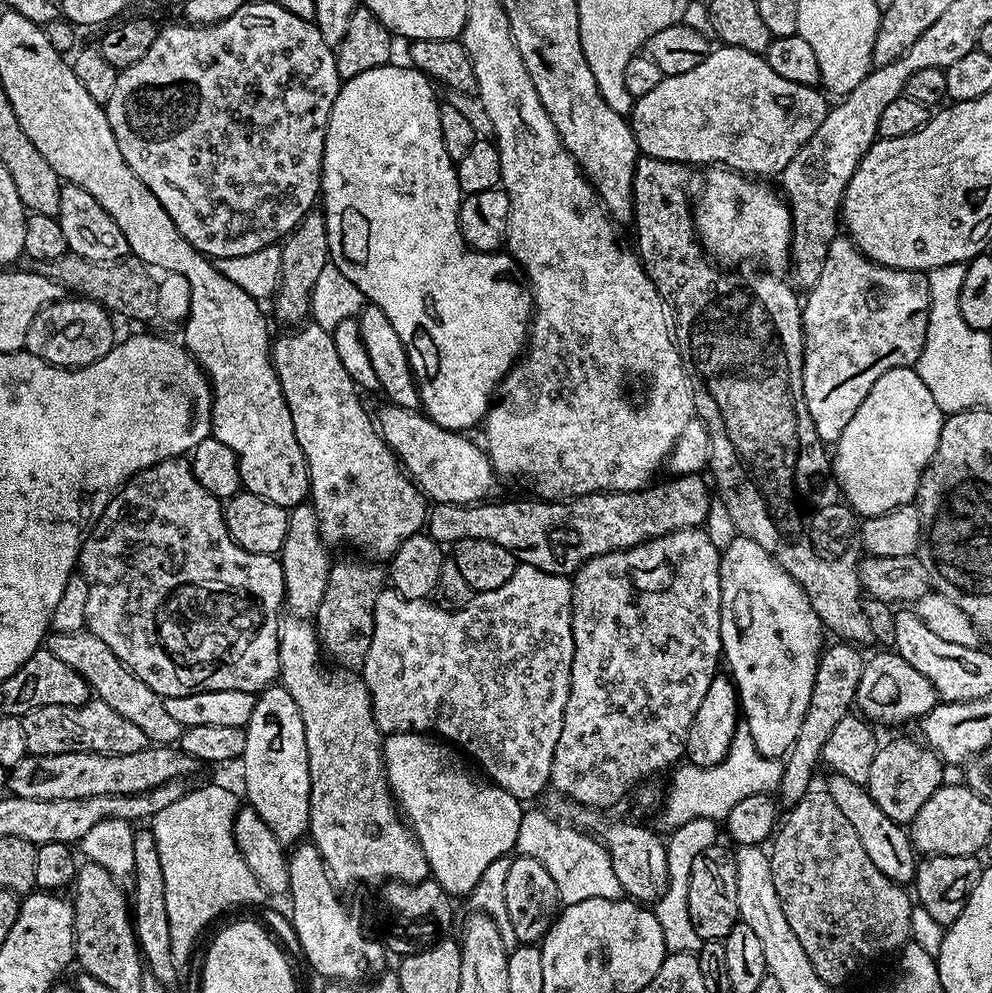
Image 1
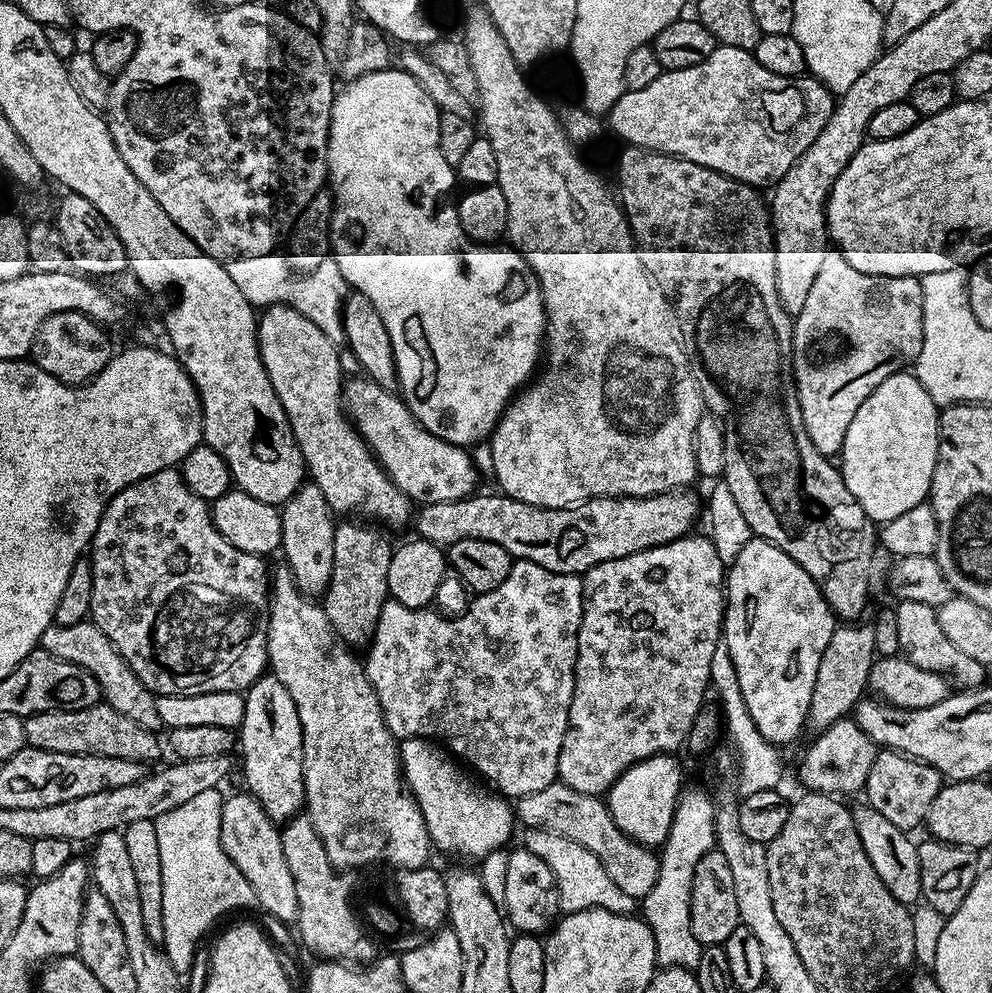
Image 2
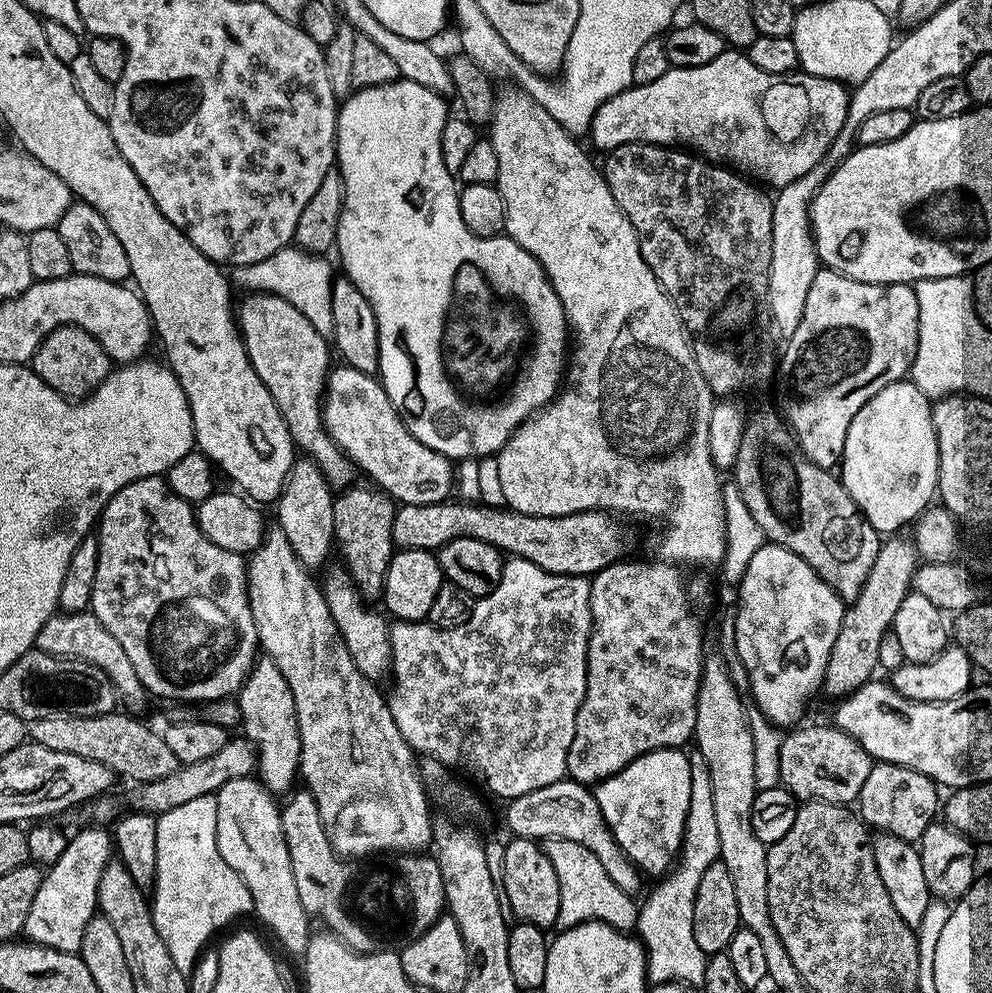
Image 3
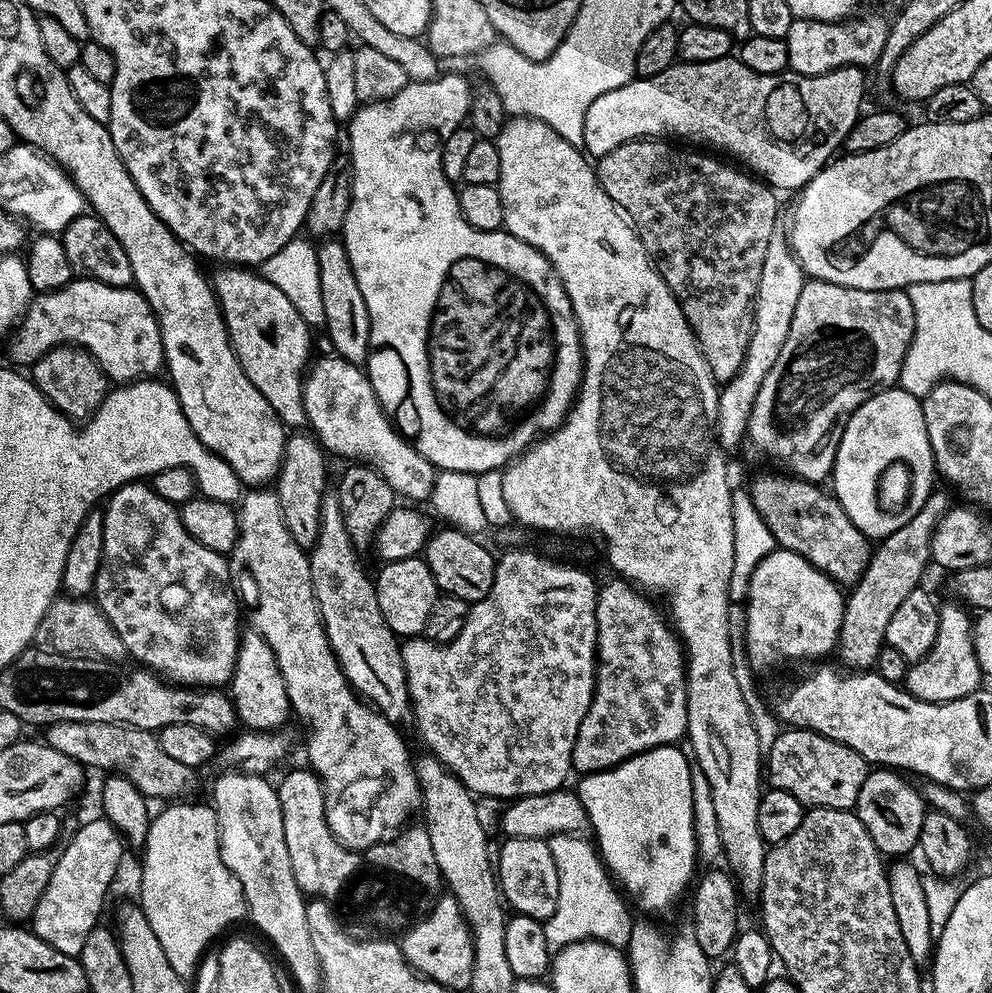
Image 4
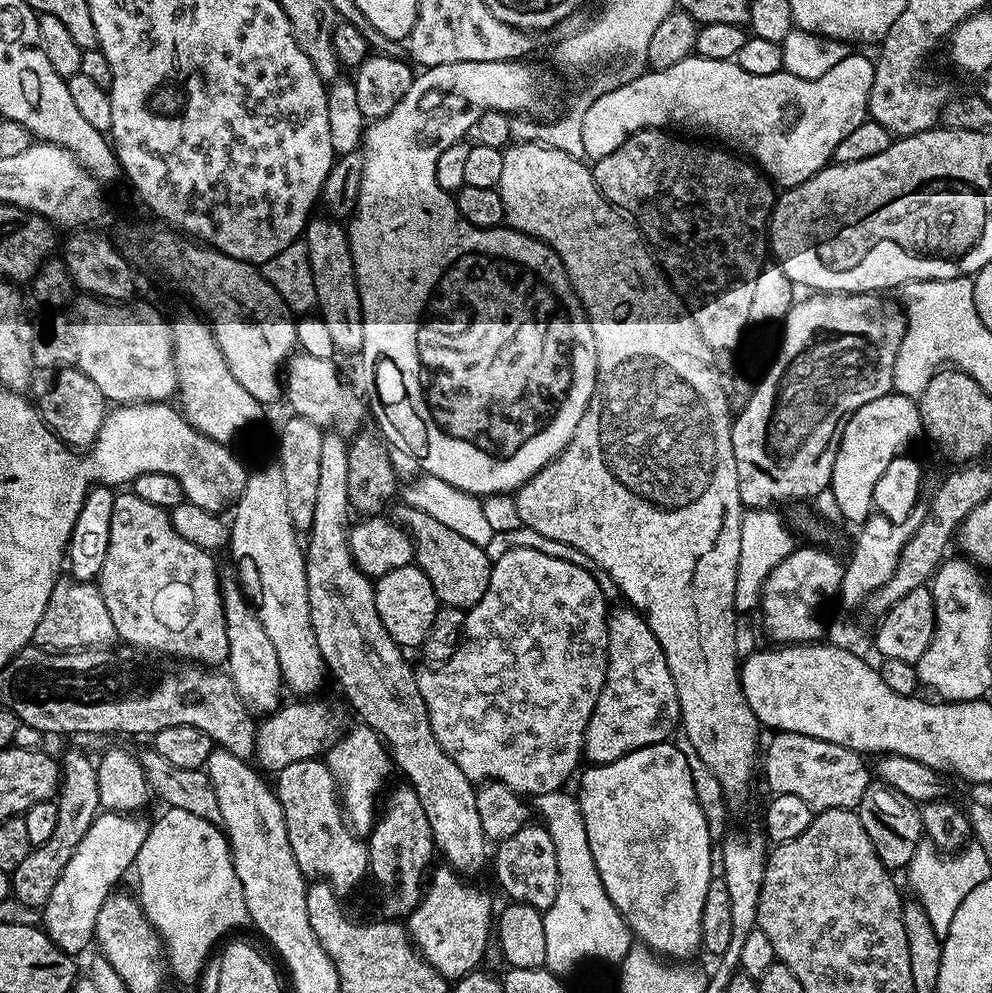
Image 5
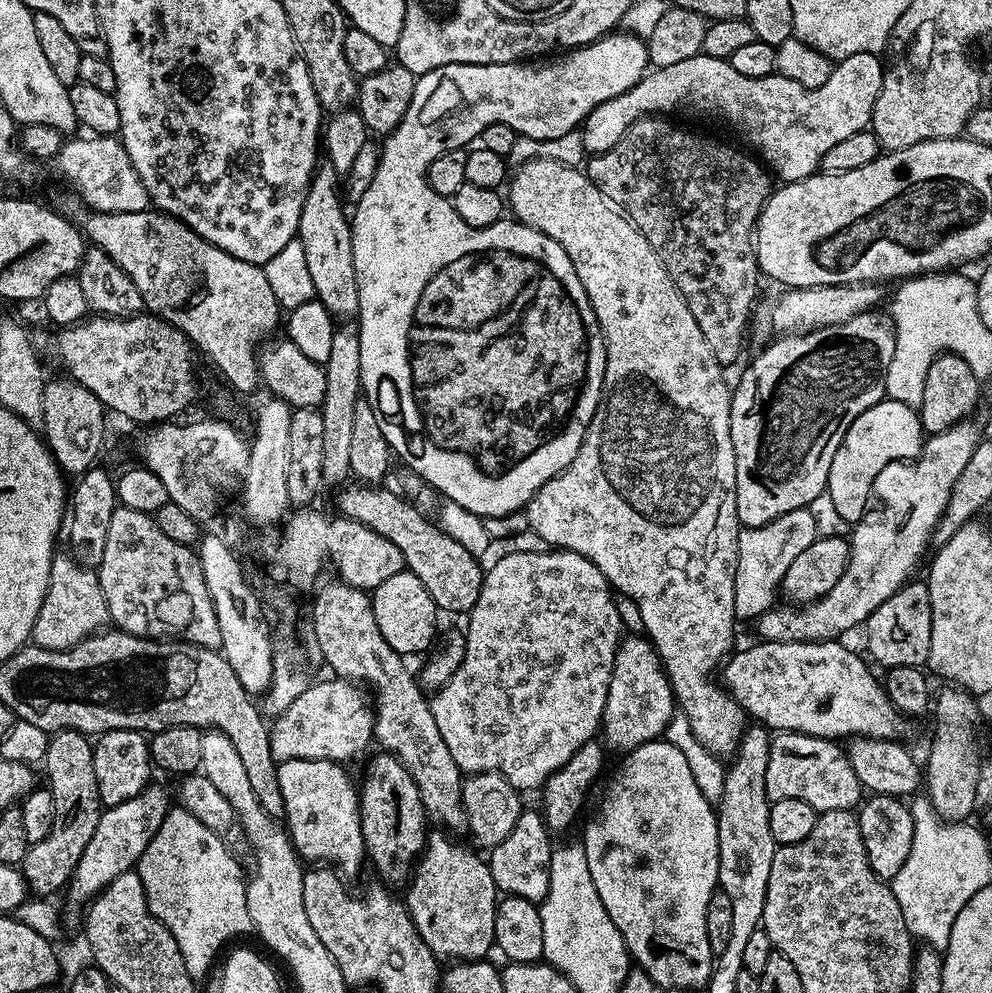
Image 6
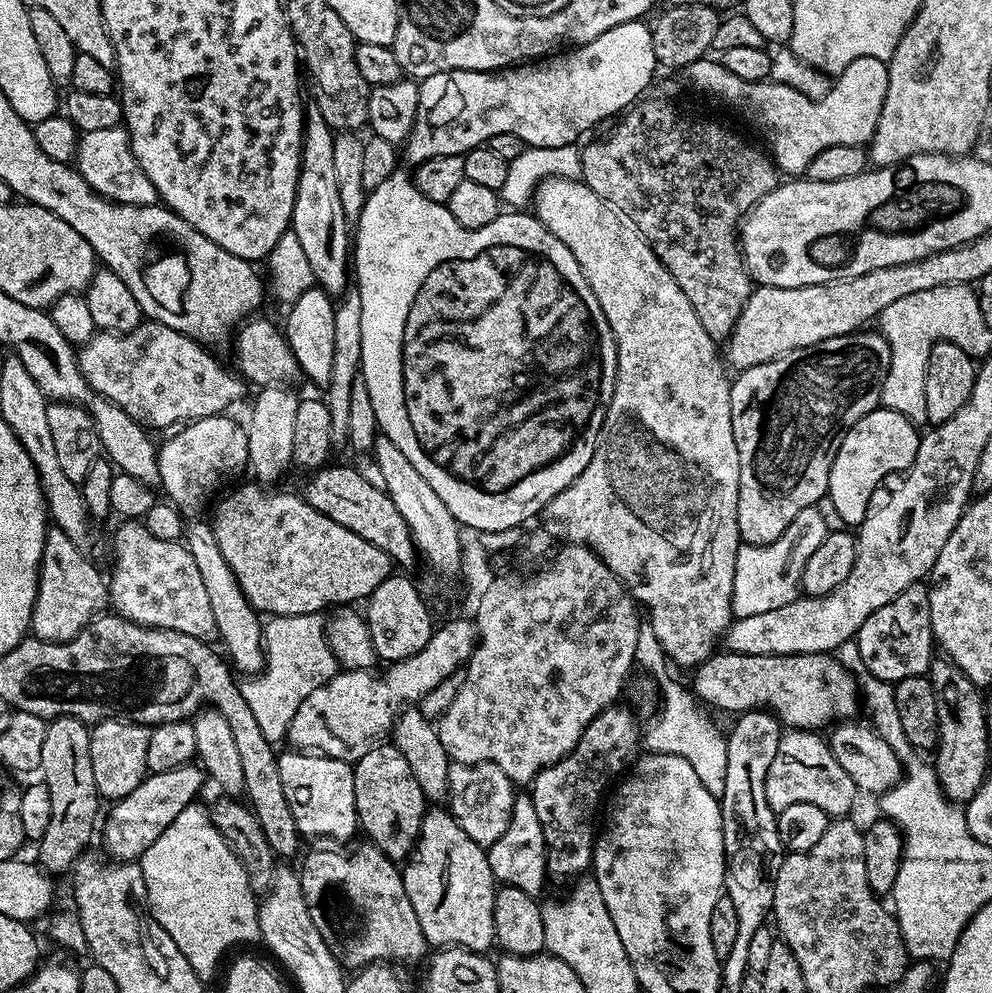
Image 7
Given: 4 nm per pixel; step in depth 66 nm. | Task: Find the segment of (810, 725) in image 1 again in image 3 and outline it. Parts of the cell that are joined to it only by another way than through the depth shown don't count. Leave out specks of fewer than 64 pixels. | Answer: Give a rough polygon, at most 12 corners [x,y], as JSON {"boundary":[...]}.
{"boundary":[[881,543],[858,598],[844,609],[823,695],[875,677],[917,567],[916,546]]}

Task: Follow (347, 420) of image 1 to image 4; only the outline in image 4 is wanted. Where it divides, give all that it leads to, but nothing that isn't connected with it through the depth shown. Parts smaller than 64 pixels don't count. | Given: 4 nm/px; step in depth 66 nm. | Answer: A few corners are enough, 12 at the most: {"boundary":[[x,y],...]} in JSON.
{"boundary":[[259,271],[210,283],[246,378],[305,427],[313,329]]}

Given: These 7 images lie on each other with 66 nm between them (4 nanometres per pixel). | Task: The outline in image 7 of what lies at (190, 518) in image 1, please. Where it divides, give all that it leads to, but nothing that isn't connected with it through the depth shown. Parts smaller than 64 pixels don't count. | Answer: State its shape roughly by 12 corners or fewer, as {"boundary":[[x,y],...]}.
{"boundary":[[112,536],[111,607],[205,642],[214,610],[183,543]]}

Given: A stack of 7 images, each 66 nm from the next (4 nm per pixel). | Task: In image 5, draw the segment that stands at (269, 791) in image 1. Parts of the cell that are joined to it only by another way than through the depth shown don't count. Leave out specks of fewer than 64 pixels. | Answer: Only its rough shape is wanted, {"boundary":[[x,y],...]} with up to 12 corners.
{"boundary":[[232,580],[222,584],[228,658],[253,714],[281,707],[278,653]]}

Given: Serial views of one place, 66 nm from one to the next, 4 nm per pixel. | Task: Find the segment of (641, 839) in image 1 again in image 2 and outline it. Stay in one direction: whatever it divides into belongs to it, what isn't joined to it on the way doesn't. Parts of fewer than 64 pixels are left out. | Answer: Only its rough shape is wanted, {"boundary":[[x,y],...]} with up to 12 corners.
{"boundary":[[557,782],[514,816],[586,846],[622,894],[650,894],[659,855],[601,797]]}

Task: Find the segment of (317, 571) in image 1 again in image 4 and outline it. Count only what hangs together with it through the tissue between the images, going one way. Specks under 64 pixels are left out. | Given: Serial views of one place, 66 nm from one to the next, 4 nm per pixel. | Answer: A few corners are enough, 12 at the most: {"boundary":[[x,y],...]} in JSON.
{"boundary":[[315,435],[285,439],[274,495],[286,530],[311,550],[329,491]]}

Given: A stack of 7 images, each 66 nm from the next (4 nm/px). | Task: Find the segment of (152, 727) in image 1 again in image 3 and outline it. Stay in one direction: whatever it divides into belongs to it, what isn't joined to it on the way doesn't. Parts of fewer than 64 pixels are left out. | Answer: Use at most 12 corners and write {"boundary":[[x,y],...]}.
{"boundary":[[90,610],[53,614],[35,647],[98,666],[129,709],[150,693]]}

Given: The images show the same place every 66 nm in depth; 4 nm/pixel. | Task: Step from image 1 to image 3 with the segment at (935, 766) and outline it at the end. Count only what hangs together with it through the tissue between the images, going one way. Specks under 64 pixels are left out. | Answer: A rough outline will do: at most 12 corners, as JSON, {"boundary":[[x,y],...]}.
{"boundary":[[876,762],[860,791],[869,829],[916,842],[942,796],[918,770]]}

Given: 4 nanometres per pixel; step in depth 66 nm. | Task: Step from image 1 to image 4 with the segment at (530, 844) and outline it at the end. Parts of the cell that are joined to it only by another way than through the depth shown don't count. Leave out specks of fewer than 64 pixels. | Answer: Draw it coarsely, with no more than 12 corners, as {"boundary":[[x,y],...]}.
{"boundary":[[547,837],[558,910],[543,921],[559,950],[627,945],[634,916],[591,839]]}

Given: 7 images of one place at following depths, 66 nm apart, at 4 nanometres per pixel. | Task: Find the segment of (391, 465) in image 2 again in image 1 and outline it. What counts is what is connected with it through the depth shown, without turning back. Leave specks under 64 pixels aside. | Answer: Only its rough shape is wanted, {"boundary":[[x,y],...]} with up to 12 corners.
{"boundary":[[391,402],[378,431],[436,504],[478,504],[498,473],[467,435]]}

